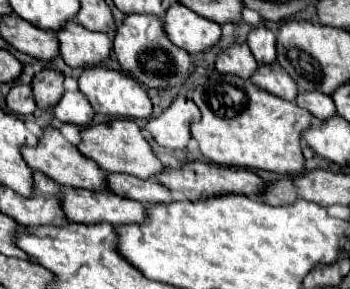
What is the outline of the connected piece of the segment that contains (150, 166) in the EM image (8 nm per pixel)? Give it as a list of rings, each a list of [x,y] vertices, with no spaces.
[[[126,118],[104,122],[104,124],[92,124],[80,130],[80,144],[76,146],[86,158],[94,160],[102,170],[106,172],[122,172],[132,174],[138,178],[154,178],[158,172],[164,170],[162,162],[152,154],[150,144],[144,140],[140,128]]]

